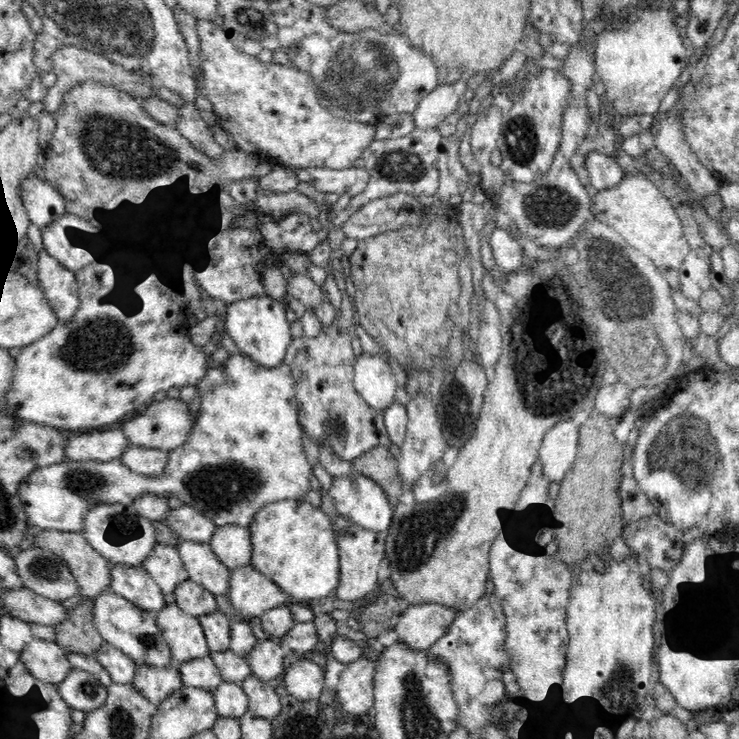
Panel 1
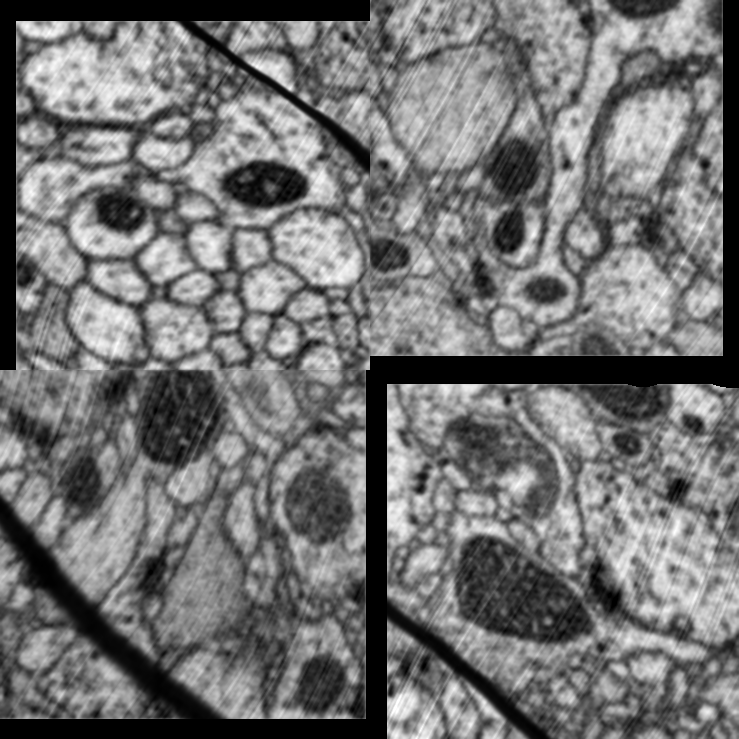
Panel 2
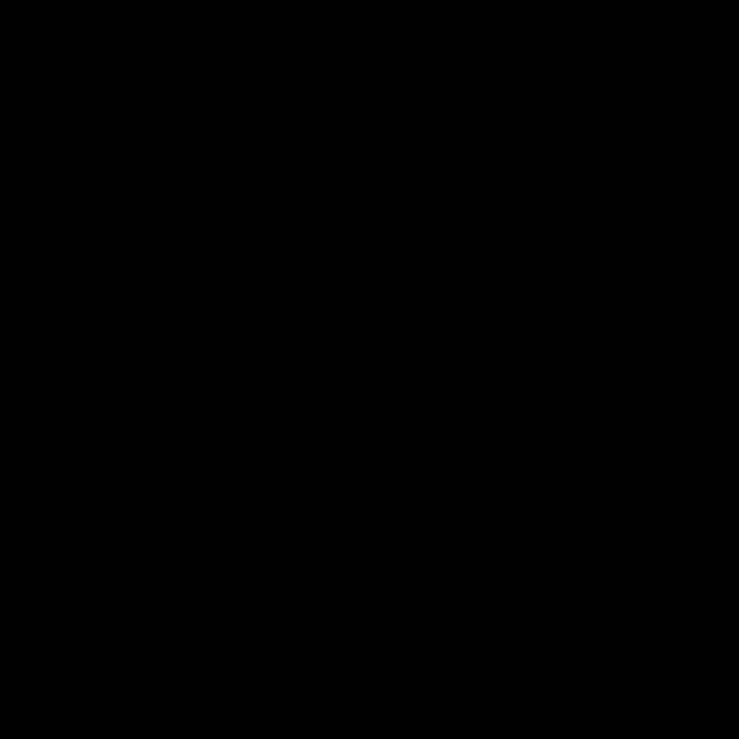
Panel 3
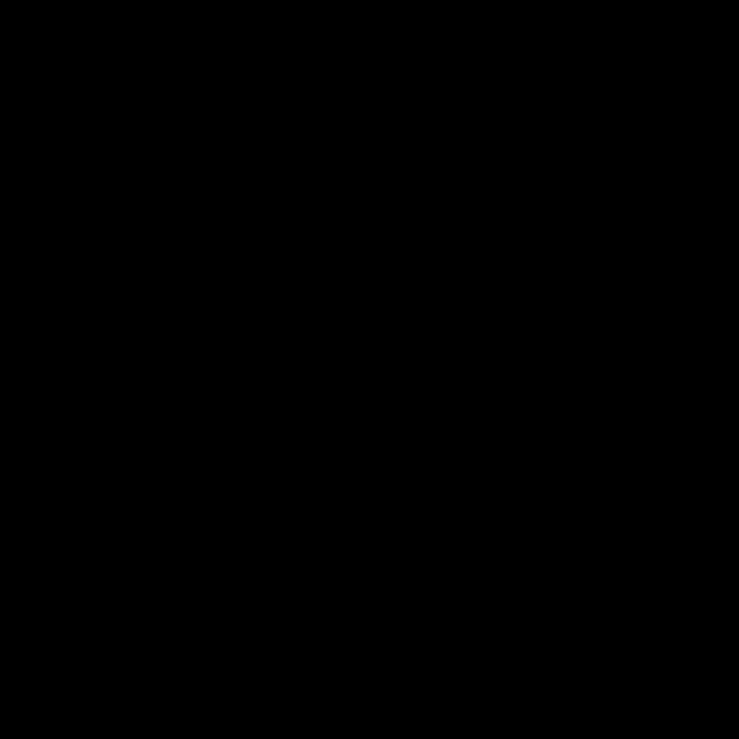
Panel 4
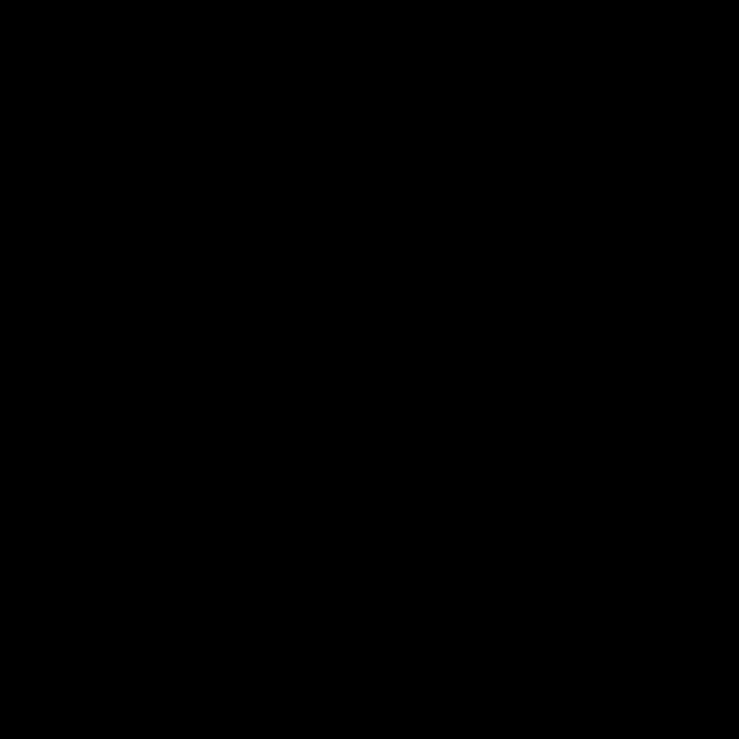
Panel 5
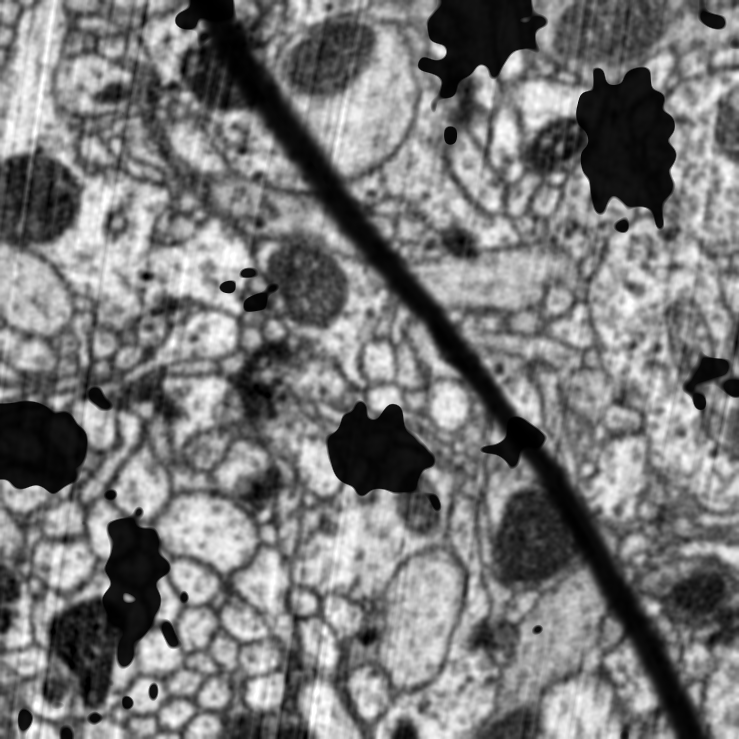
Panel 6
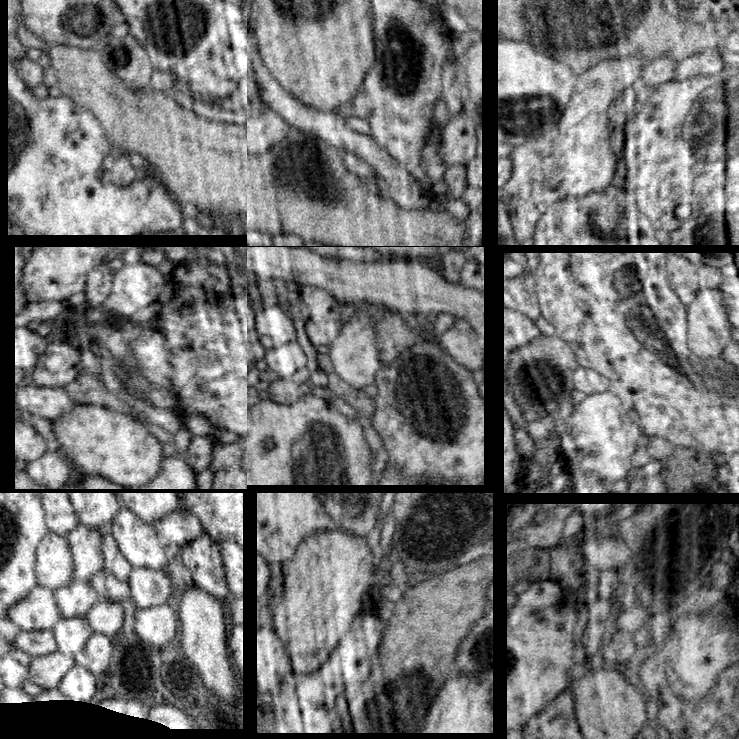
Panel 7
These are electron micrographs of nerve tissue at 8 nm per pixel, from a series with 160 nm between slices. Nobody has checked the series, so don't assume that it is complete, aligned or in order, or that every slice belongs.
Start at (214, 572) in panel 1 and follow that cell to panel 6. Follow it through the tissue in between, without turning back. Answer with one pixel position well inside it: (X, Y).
(141, 489)

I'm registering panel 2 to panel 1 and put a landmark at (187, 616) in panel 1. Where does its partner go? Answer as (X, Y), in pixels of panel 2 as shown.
(199, 308)

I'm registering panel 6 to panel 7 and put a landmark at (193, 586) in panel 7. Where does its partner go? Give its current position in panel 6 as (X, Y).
(295, 652)

